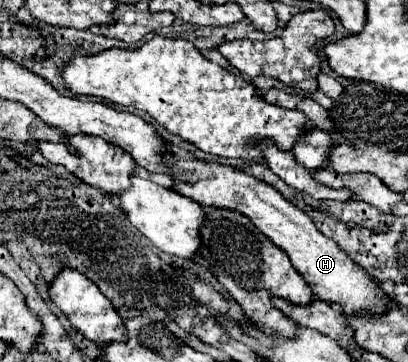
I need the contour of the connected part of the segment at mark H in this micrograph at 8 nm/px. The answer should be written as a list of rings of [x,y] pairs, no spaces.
[[[162,153],[164,165],[168,165],[170,175],[176,179],[174,191],[178,191],[184,197],[194,199],[200,205],[216,205],[240,211],[242,215],[250,217],[252,223],[286,255],[290,257],[292,265],[302,273],[306,283],[310,285],[312,293],[318,299],[328,299],[332,303],[340,303],[344,307],[344,313],[356,313],[356,309],[368,309],[368,311],[382,311],[386,307],[388,295],[376,285],[376,281],[354,261],[348,259],[348,255],[328,237],[324,237],[314,221],[304,215],[300,209],[296,209],[290,201],[286,201],[272,185],[262,183],[260,179],[220,163],[210,163],[202,159],[186,159],[176,153]]]

